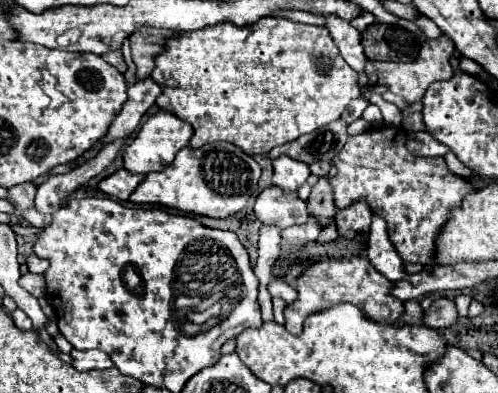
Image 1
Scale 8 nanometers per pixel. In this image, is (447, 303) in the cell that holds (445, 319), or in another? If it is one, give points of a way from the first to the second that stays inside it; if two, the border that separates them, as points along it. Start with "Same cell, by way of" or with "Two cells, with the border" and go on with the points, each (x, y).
Same cell, by way of (447, 311)

